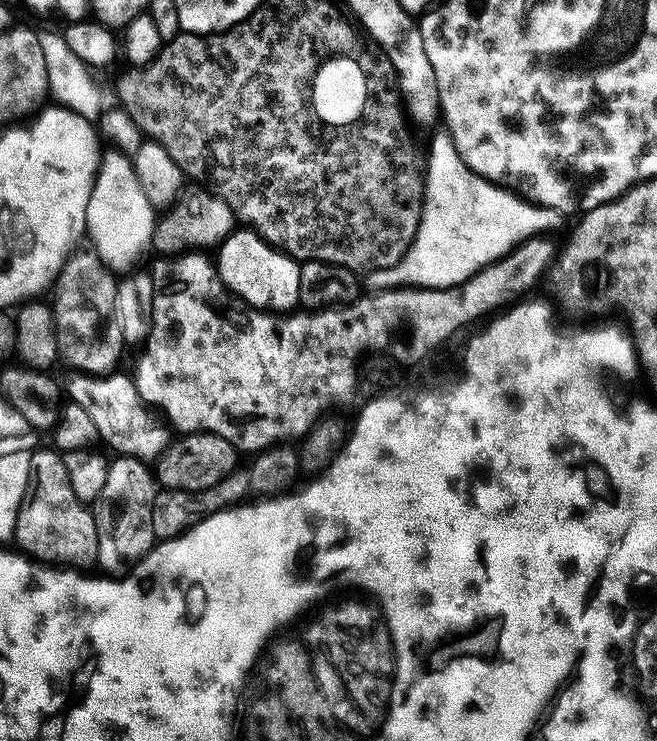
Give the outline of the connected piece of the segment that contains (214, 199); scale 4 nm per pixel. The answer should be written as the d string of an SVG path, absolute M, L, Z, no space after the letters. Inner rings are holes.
M200 186L193 189L193 192L185 191L156 221L151 247L157 248L161 257L183 254L189 250L215 249L234 231L234 217L224 199Z

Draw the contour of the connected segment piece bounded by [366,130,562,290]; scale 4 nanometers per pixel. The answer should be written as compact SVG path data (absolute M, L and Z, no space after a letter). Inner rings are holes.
M440 130L433 134L432 146L426 150L426 199L414 242L395 266L369 272L366 280L367 283L369 280L373 284L371 287L376 290L393 288L397 283L417 288L455 288L457 284L466 282L487 264L501 260L504 253L512 251L524 240L530 239L531 236L551 233L553 231L551 228L558 227L560 220L561 213L555 212L553 208L542 208L511 190L502 191L501 185L493 184L484 176L470 170L470 166L462 162L450 133Z

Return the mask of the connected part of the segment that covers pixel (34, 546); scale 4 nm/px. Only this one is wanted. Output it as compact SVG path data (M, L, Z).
M37 447L30 458L28 485L16 515L15 547L37 562L71 566L77 570L91 569L88 567L98 561L98 526L91 507L80 500L70 486L63 455L48 448Z

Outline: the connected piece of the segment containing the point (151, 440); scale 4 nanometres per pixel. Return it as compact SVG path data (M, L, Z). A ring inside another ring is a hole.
M113 370L103 376L93 376L89 373L79 371L72 375L74 376L68 380L68 388L66 384L67 399L71 403L82 406L82 410L86 410L86 414L90 414L90 419L92 419L96 427L97 437L101 441L104 439L113 448L113 453L122 456L137 456L140 460L152 462L168 447L170 443L170 435L168 436L169 429L163 423L160 423L161 425L155 424L148 417L150 415L149 411L141 400L136 390L135 381L131 375L123 376L120 370Z

